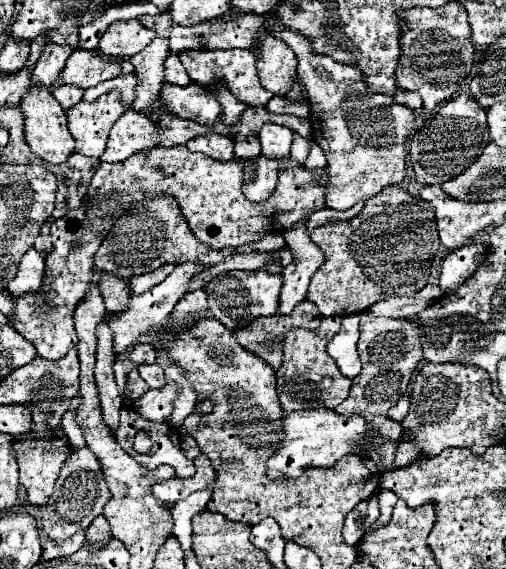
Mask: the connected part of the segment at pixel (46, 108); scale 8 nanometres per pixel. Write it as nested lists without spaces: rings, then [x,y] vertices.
[[[32,84],[24,98],[20,100],[20,108],[24,114],[24,136],[30,150],[50,164],[62,164],[74,150],[74,138],[66,128],[66,114],[62,106],[54,100],[52,92],[44,86]]]

